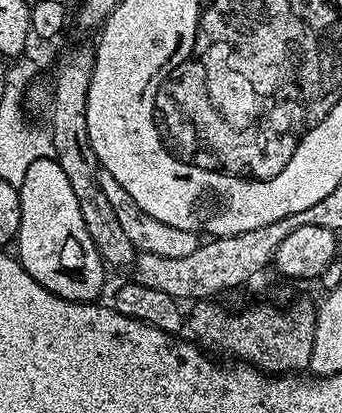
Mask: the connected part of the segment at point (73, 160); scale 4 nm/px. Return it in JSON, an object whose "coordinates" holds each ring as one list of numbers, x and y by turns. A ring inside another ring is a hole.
{"coordinates":[[88,46,70,47,58,59,54,67,54,100,50,103,50,127,48,134,54,143,53,158,58,160,60,169,72,184,72,193,76,193,76,201,80,204,80,217,84,217,84,226,88,228,88,237,98,250,98,256,107,268,133,268,136,254,132,241,124,233,124,228,116,217,116,213,104,197,104,189,98,184,98,158,92,149,92,141,88,139,88,85,92,85,94,72,94,53]]}

